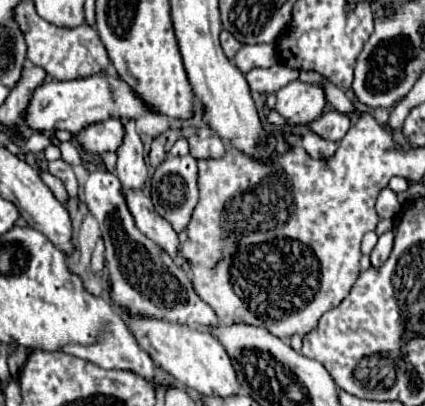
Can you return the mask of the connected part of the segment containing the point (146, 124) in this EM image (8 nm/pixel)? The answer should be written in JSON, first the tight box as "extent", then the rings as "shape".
{"extent":[136,113,171,138],"shape":[[[148,113],[136,121],[139,134],[146,134],[153,138],[171,128],[171,120],[166,115]]]}

